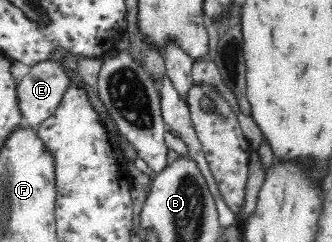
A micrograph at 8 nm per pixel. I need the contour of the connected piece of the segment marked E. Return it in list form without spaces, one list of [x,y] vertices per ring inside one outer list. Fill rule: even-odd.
[[[50,59],[32,66],[18,85],[18,105],[24,123],[37,128],[60,106],[70,88],[67,62]]]

